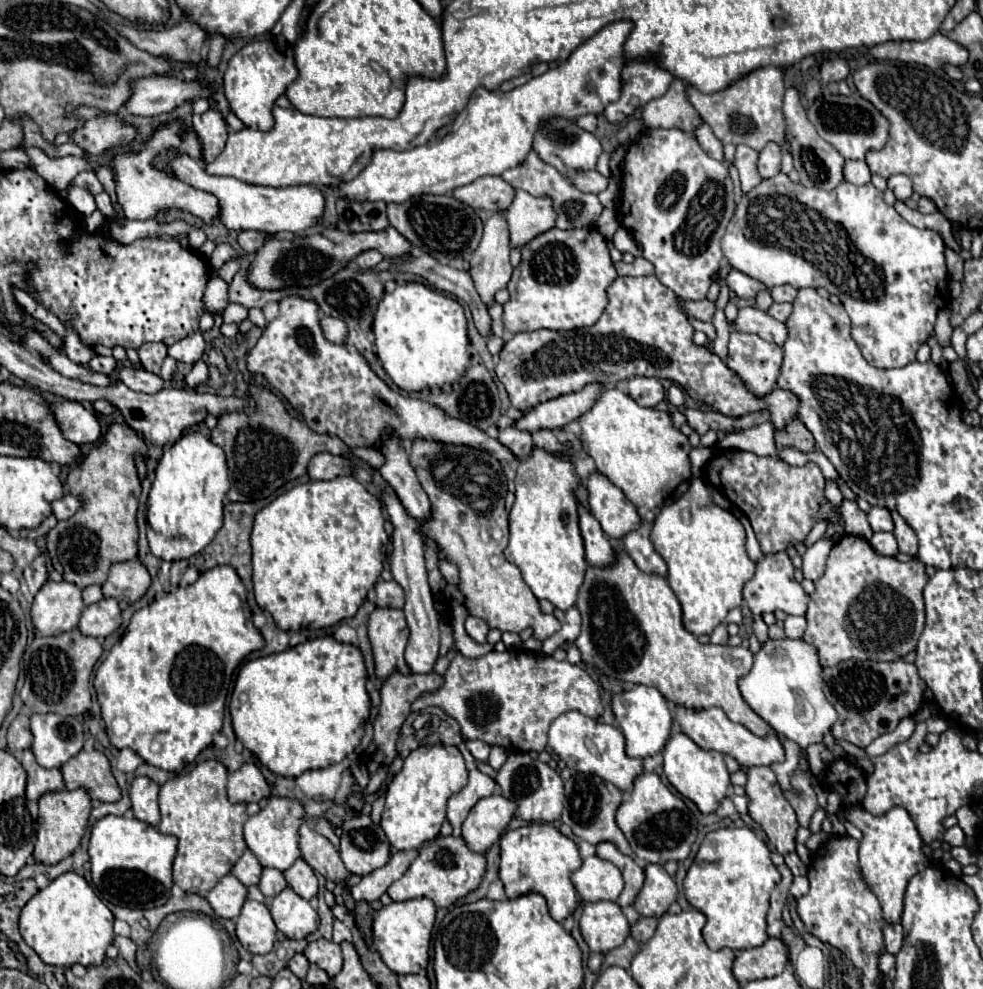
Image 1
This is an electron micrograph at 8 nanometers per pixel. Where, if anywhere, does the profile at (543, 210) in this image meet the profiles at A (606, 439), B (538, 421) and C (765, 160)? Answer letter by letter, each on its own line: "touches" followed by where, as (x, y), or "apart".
A: apart
B: apart
C: apart

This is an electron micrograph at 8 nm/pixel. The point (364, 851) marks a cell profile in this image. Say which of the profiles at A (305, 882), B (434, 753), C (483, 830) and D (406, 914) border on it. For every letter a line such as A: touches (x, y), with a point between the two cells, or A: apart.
A: apart
B: touches (384, 833)
C: apart
D: apart

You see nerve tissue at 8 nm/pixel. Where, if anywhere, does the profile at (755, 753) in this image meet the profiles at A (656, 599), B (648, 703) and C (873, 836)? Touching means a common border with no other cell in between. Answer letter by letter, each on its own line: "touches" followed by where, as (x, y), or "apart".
A: touches (741, 725)
B: touches (673, 717)
C: apart

